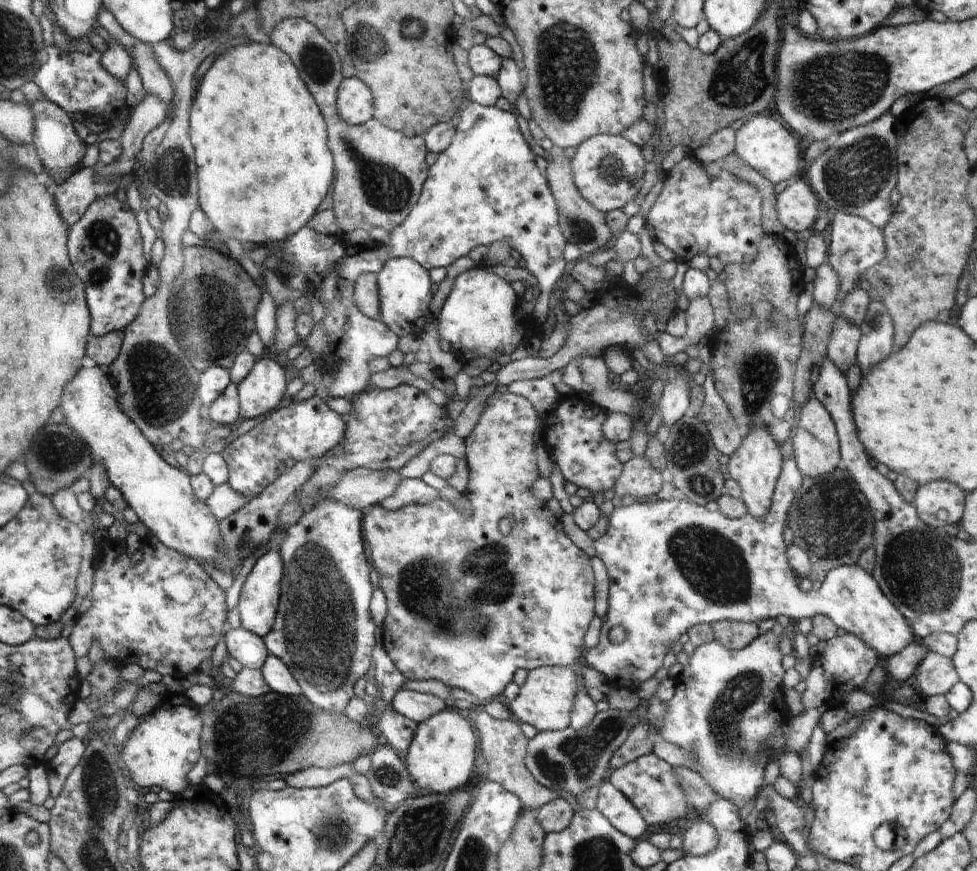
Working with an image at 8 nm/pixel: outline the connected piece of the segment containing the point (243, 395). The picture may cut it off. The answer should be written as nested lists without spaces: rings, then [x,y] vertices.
[[[269,354],[258,358],[248,376],[238,384],[241,420],[264,416],[270,410],[276,411],[280,398],[284,398],[284,390],[286,390],[286,378],[284,378],[284,370],[280,368],[280,364],[270,360]]]

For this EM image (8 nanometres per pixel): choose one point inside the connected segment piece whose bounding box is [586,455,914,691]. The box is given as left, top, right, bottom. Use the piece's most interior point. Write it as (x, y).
(672, 559)

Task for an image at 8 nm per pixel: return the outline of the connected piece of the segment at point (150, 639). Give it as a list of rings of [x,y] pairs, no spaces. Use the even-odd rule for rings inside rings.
[[[150,532],[148,536],[144,538],[142,549],[144,551],[144,560],[132,566],[132,562],[130,562],[131,556],[128,556],[128,550],[126,550],[126,543],[124,541],[115,540],[114,538],[106,538],[106,544],[104,544],[104,548],[102,548],[102,554],[100,554],[96,560],[93,589],[90,592],[90,597],[93,601],[92,606],[87,612],[79,615],[73,626],[73,633],[70,638],[73,642],[74,650],[76,654],[78,654],[78,659],[88,656],[88,654],[92,652],[92,648],[94,648],[96,644],[100,644],[103,649],[104,658],[106,660],[115,661],[120,668],[136,664],[136,666],[141,666],[145,670],[155,670],[162,675],[184,679],[188,674],[201,671],[202,664],[204,664],[206,660],[212,660],[214,648],[218,646],[220,636],[222,636],[222,632],[224,632],[226,619],[229,620],[228,604],[226,604],[226,602],[228,602],[228,594],[226,594],[227,592],[222,590],[220,584],[215,582],[214,578],[204,570],[203,566],[200,565],[196,558],[190,558],[190,556],[186,556],[186,554],[182,554],[182,552],[178,552],[178,550],[166,546],[166,544],[158,538],[156,533]],[[99,560],[102,560],[102,568],[97,568]]]

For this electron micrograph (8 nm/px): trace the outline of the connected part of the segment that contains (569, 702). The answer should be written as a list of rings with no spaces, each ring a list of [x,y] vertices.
[[[544,666],[529,670],[525,683],[520,687],[518,695],[509,702],[510,712],[520,724],[527,722],[539,731],[559,731],[571,724],[578,678],[570,668]]]

